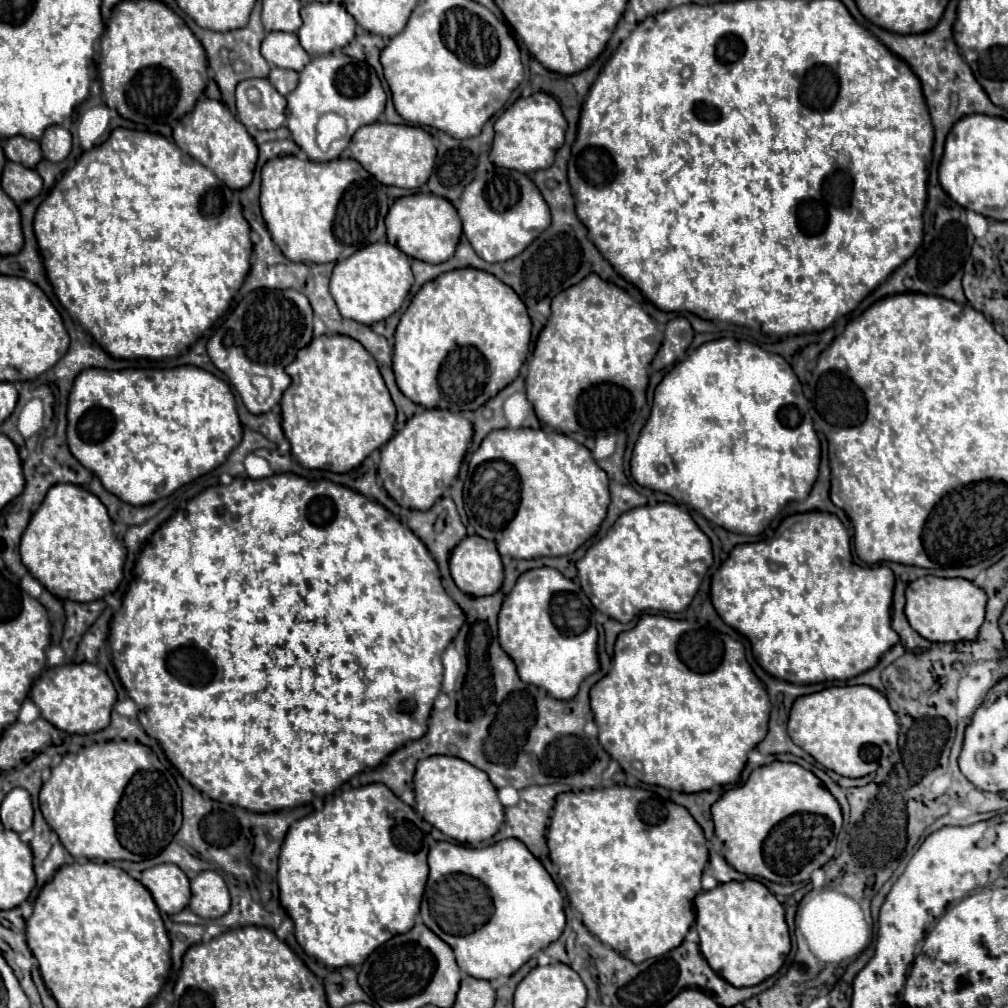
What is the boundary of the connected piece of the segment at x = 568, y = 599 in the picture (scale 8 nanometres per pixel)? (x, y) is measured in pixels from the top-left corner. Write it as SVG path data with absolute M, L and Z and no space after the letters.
M540 567L526 571L518 577L514 589L506 595L498 615L498 641L502 649L516 663L518 677L524 683L544 689L550 697L560 701L574 699L580 683L598 671L598 629L594 625L594 607L582 593L582 589L560 571L552 567Z

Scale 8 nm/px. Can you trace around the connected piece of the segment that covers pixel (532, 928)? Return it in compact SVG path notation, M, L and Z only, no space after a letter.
M506 839L506 841L500 841L492 847L484 847L484 849L468 849L464 845L456 845L456 843L448 843L448 841L440 841L436 843L430 853L428 853L428 867L430 867L430 873L428 873L428 885L426 885L426 893L422 897L422 907L420 907L420 915L422 915L422 921L424 925L428 925L428 929L432 929L444 943L448 943L456 955L456 961L458 961L458 967L476 977L476 979L486 979L486 981L492 981L492 979L498 979L498 977L510 977L514 975L528 959L532 959L540 949L546 949L550 943L554 943L560 935L562 935L562 929L566 925L566 917L564 917L564 899L560 899L560 889L556 887L554 879L550 877L550 873L544 869L544 865L528 851L528 847L518 841L518 839Z

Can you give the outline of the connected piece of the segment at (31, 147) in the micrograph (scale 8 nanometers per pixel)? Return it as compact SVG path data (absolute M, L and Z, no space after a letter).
M22 135L6 139L4 141L4 153L10 161L20 163L20 165L30 167L30 169L34 169L38 165L38 161L42 159L40 143L32 141L32 139L26 139Z

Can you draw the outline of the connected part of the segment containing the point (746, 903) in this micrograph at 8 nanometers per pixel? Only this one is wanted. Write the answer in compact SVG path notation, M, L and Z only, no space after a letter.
M730 881L696 897L696 931L708 965L734 987L752 987L774 975L790 953L784 907L758 881Z

